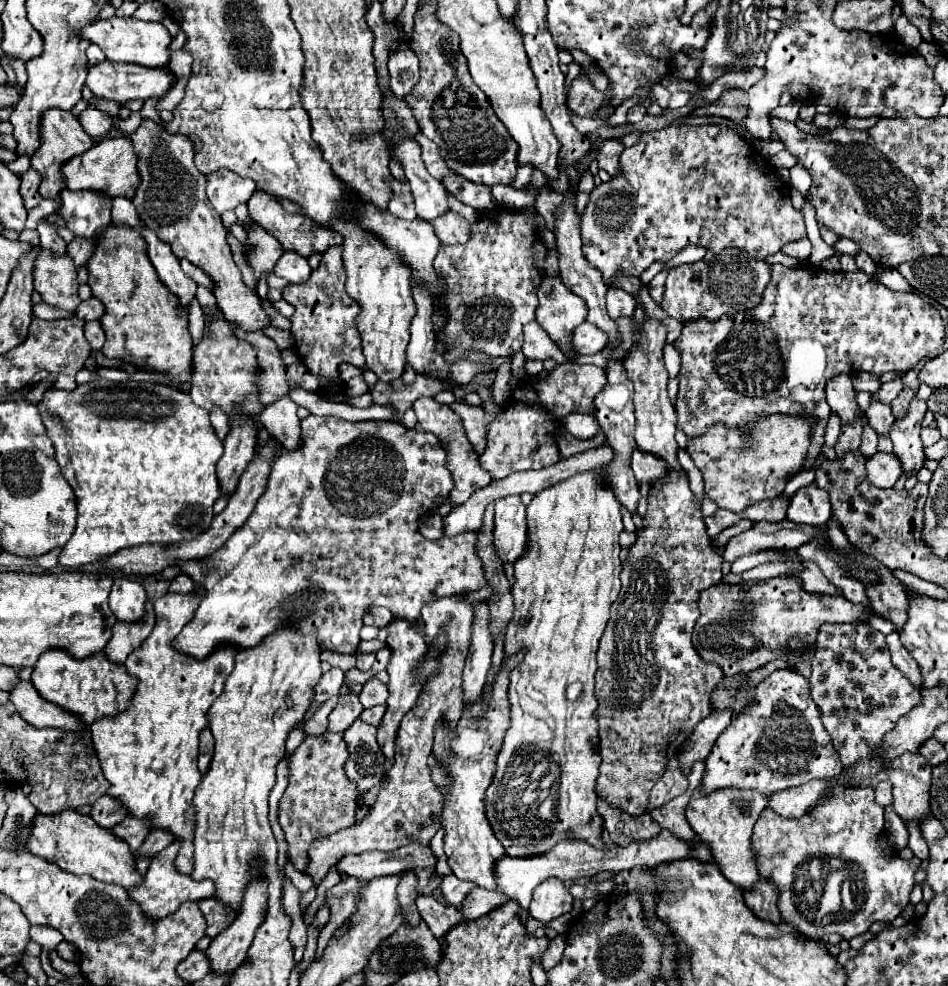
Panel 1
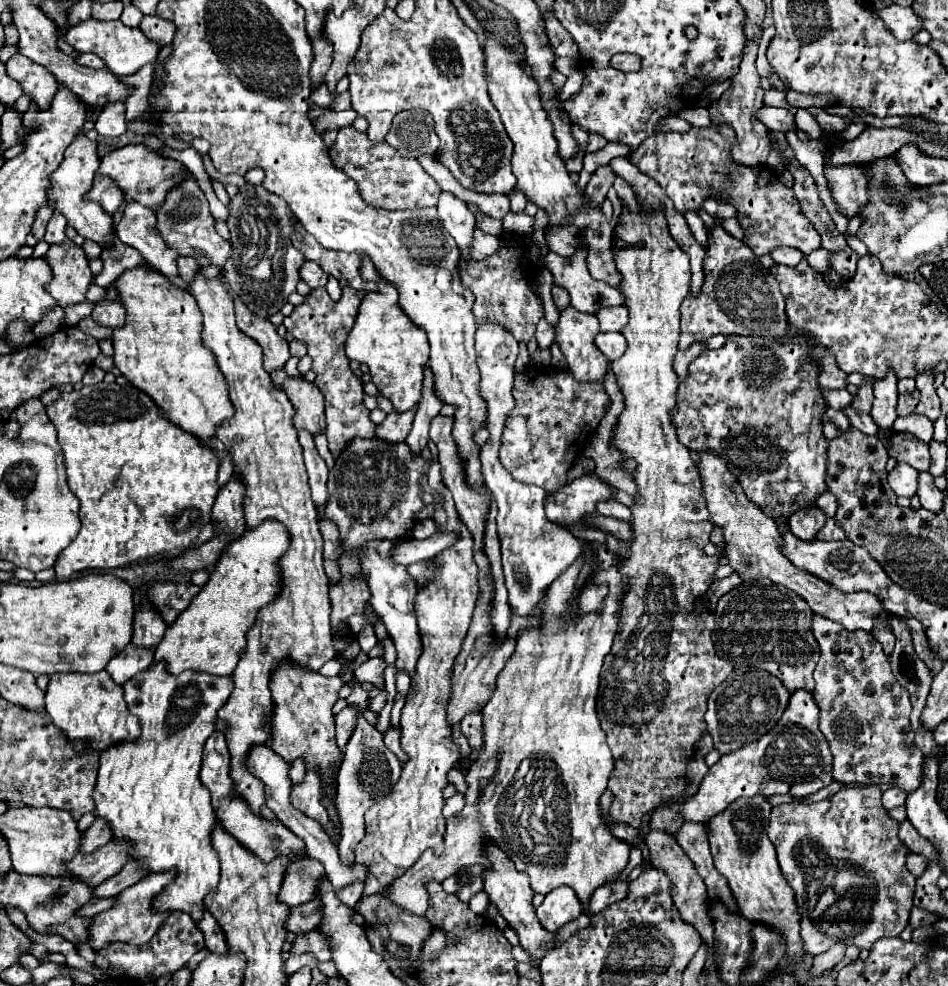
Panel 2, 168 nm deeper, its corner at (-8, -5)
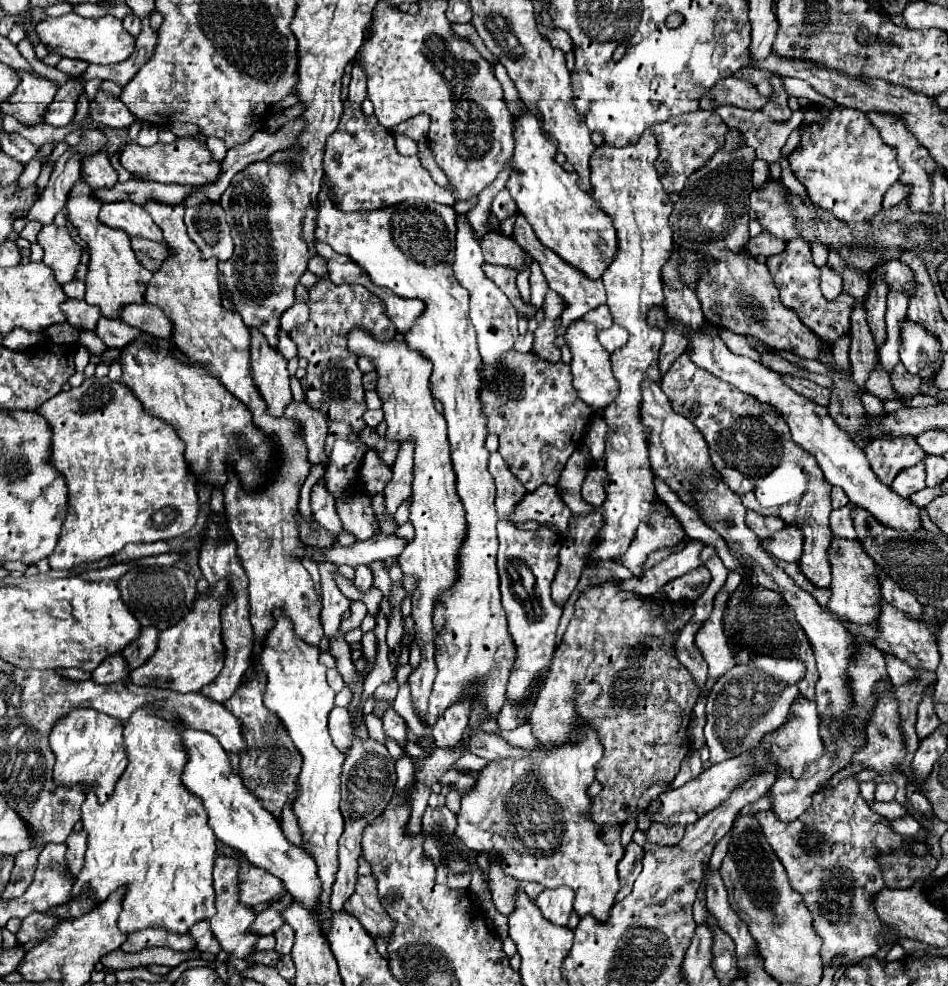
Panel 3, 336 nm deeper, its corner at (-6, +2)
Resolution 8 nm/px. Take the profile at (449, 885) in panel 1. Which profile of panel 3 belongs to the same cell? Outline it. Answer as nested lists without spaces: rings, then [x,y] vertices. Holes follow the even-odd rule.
[[[427,807],[421,827],[423,827],[423,839],[425,839],[425,853],[423,853],[423,857],[433,861],[433,865],[437,869],[435,881],[443,883],[447,887],[453,887],[453,889],[467,889],[469,881],[471,881],[471,873],[477,871],[479,867],[477,867],[477,853],[473,849],[469,849],[455,835],[457,817],[447,807],[437,807],[437,809]]]

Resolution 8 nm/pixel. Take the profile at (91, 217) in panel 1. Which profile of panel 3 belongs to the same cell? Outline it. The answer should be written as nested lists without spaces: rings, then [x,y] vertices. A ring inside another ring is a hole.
[[[107,151],[89,155],[81,165],[81,177],[89,187],[111,187],[117,183],[117,171],[109,163]]]

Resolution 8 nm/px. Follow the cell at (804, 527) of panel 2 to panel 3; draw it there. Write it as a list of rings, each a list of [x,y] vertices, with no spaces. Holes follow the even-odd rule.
[[[787,527],[785,531],[759,541],[761,547],[779,561],[795,563],[797,555],[801,555],[801,531],[797,531],[797,527]]]

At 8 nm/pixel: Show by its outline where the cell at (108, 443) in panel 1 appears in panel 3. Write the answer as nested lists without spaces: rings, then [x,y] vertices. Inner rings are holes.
[[[89,377],[81,387],[61,391],[43,403],[37,413],[47,419],[53,433],[49,463],[65,477],[69,489],[67,519],[55,551],[47,557],[51,569],[69,571],[73,565],[85,561],[111,557],[127,543],[169,541],[187,533],[195,525],[199,497],[197,481],[189,473],[183,457],[185,443],[167,423],[147,415],[129,387],[109,381],[109,377]]]

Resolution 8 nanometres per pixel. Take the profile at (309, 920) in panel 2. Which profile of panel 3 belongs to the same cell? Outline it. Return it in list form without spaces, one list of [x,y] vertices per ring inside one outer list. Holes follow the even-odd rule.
[[[285,895],[279,903],[273,903],[269,909],[259,913],[255,917],[255,921],[251,923],[251,933],[257,937],[263,937],[263,935],[271,935],[275,929],[279,929],[283,925],[281,907],[285,907],[285,903],[289,903],[289,899],[291,899],[291,895]]]

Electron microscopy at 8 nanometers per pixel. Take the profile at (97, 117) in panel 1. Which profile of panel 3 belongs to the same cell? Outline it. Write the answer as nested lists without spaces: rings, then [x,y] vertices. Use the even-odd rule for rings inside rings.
[[[113,97],[105,103],[91,101],[89,113],[91,113],[93,121],[97,121],[101,125],[107,125],[111,129],[125,129],[135,121],[135,115],[125,107],[125,103],[121,103],[119,97]]]

